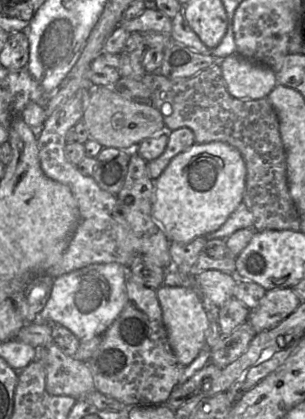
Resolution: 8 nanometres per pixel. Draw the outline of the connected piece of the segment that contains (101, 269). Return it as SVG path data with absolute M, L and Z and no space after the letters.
M117 263L94 264L55 279L51 296L39 320L60 324L81 342L103 335L127 303L128 268Z

